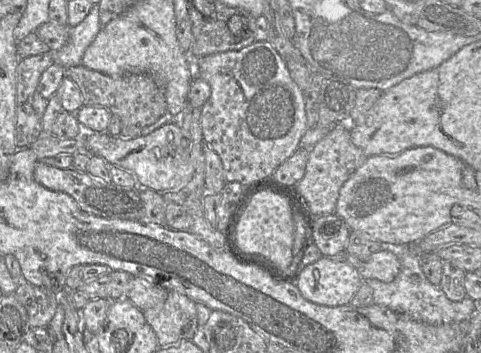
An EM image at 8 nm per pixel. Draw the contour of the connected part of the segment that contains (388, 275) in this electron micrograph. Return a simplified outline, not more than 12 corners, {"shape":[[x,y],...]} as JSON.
{"shape":[[383,247],[368,257],[343,254],[364,282],[392,282],[397,252]]}

